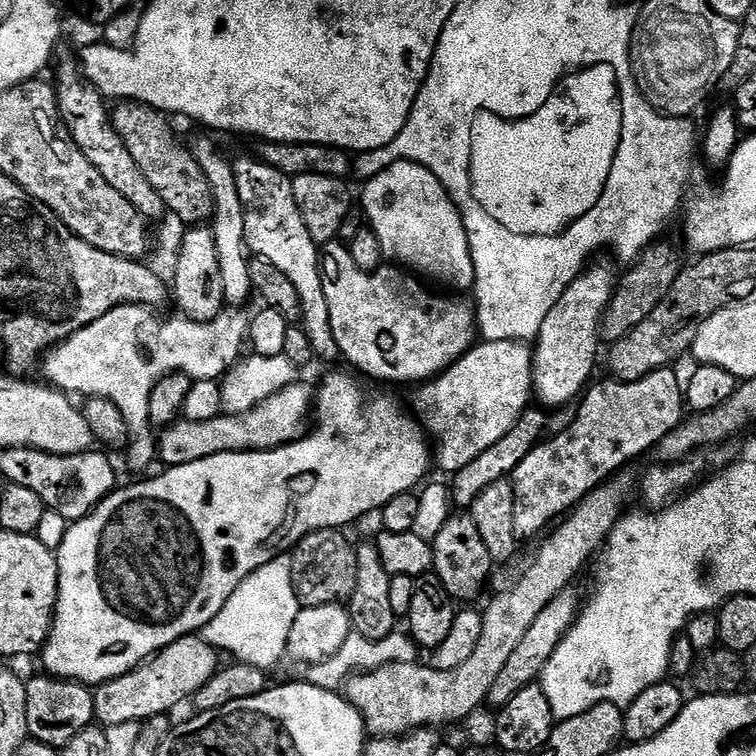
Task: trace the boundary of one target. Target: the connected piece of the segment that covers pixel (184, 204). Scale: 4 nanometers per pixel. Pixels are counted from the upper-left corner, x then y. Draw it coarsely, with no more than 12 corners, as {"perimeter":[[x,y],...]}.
{"perimeter":[[120,102],[112,128],[165,209],[212,219],[212,191],[169,117]]}

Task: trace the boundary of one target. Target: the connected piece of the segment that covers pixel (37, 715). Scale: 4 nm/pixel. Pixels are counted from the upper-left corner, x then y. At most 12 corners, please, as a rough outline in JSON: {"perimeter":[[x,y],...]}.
{"perimeter":[[39,674],[26,683],[33,740],[62,749],[93,727],[93,689]]}

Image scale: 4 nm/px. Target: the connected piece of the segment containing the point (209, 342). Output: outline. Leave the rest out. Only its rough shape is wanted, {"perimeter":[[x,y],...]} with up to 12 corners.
{"perimeter":[[123,304],[42,360],[65,394],[114,402],[128,468],[158,456],[150,394],[171,372],[219,381],[249,313],[163,324]]}

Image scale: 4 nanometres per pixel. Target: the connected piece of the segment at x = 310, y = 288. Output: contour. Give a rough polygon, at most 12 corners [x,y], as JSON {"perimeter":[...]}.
{"perimeter":[[259,158],[235,161],[244,243],[298,290],[317,357],[341,359],[321,249],[292,181]]}

